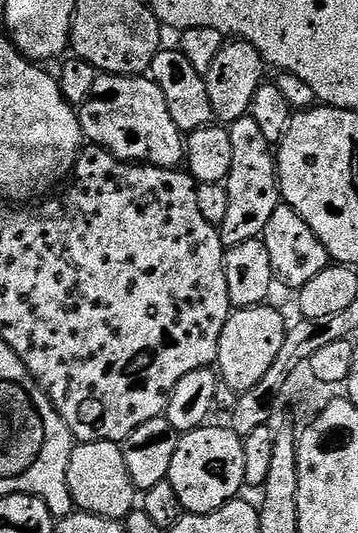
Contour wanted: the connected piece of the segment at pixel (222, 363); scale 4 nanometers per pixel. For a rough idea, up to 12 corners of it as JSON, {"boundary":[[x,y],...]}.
{"boundary":[[267,303],[234,309],[216,372],[240,395],[268,375],[288,321]]}

